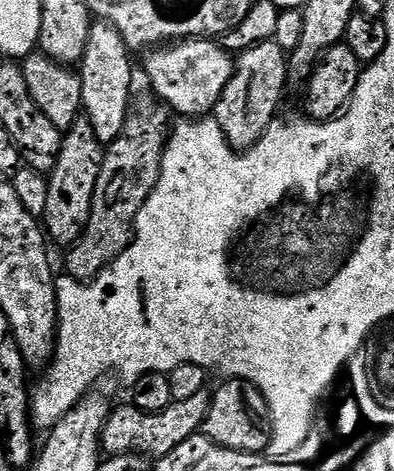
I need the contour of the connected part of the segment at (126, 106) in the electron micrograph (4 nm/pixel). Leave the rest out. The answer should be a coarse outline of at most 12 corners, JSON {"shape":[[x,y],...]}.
{"shape":[[96,19],[77,71],[82,115],[104,146],[131,110],[125,38]]}

